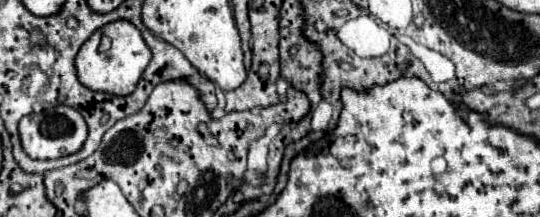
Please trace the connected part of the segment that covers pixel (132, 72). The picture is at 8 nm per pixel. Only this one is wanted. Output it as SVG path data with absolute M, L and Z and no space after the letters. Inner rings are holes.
M119 19L119 21L111 21L105 27L97 29L83 43L83 47L77 53L75 67L77 67L77 77L85 87L89 87L93 91L105 91L111 95L129 95L135 91L149 61L151 61L151 51L147 47L147 43L143 41L139 29L131 21ZM103 35L111 39L111 47L105 53L99 51L99 43L101 43Z

